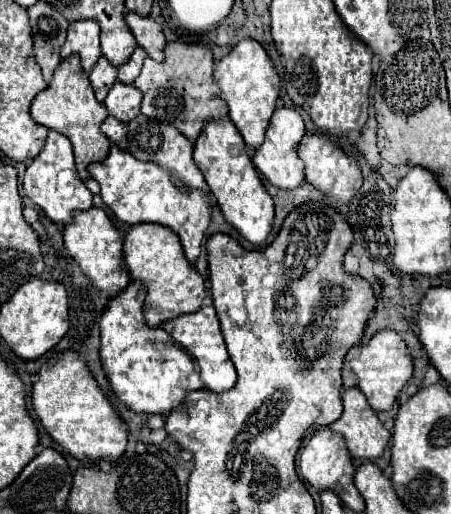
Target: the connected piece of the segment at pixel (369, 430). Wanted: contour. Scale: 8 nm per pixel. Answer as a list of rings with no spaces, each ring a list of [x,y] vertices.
[[[358,387],[346,389],[342,401],[344,413],[330,425],[330,429],[344,437],[348,453],[354,459],[378,459],[390,439],[390,433],[380,423],[378,415],[370,409],[366,397],[358,391]]]

